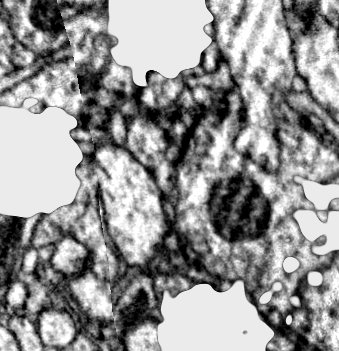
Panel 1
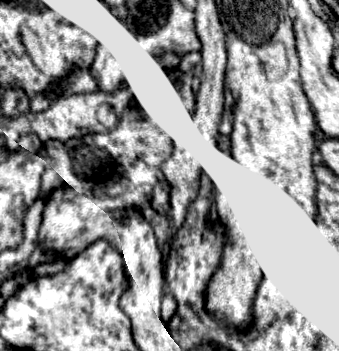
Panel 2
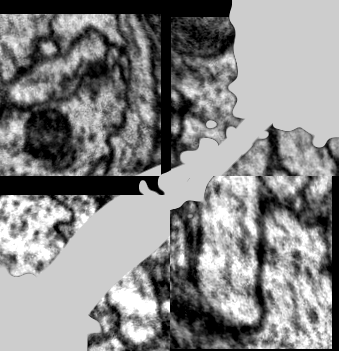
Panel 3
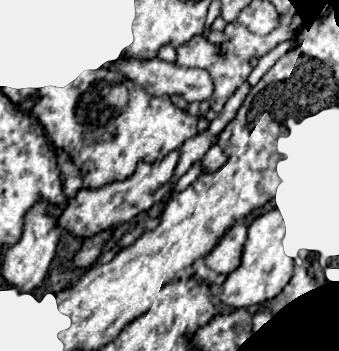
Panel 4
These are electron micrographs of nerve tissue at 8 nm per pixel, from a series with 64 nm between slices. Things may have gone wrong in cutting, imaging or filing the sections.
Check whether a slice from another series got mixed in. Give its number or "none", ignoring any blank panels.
none

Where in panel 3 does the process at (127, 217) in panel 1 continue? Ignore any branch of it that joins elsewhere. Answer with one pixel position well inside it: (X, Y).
(130, 285)

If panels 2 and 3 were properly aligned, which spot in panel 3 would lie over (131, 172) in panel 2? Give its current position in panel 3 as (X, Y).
(80, 145)

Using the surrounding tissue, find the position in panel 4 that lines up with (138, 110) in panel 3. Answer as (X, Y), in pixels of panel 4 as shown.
(179, 156)

